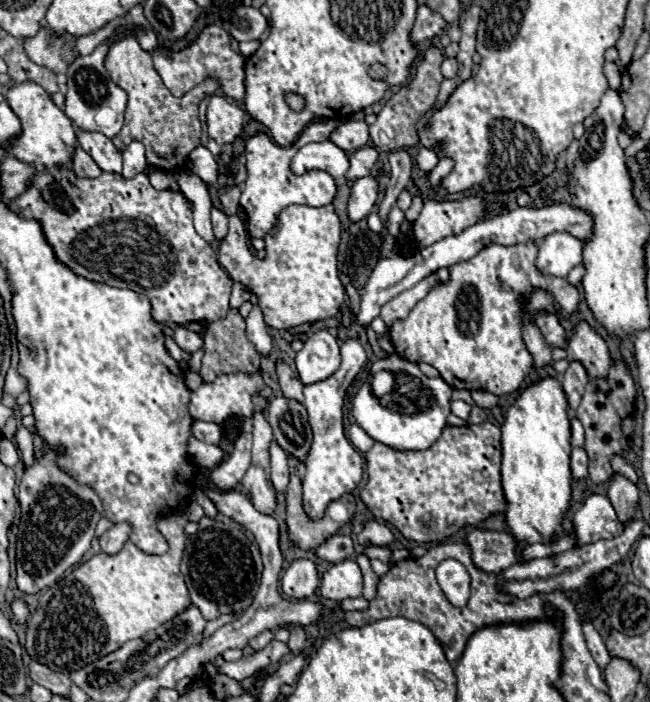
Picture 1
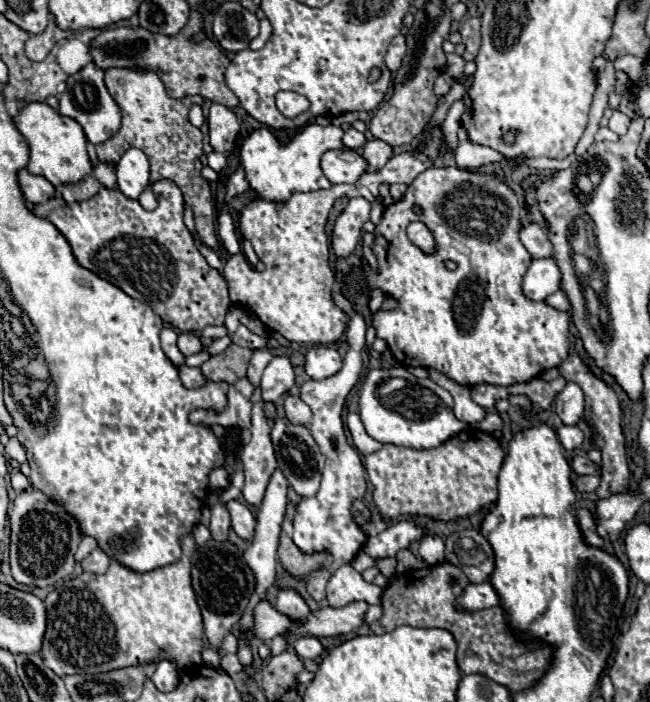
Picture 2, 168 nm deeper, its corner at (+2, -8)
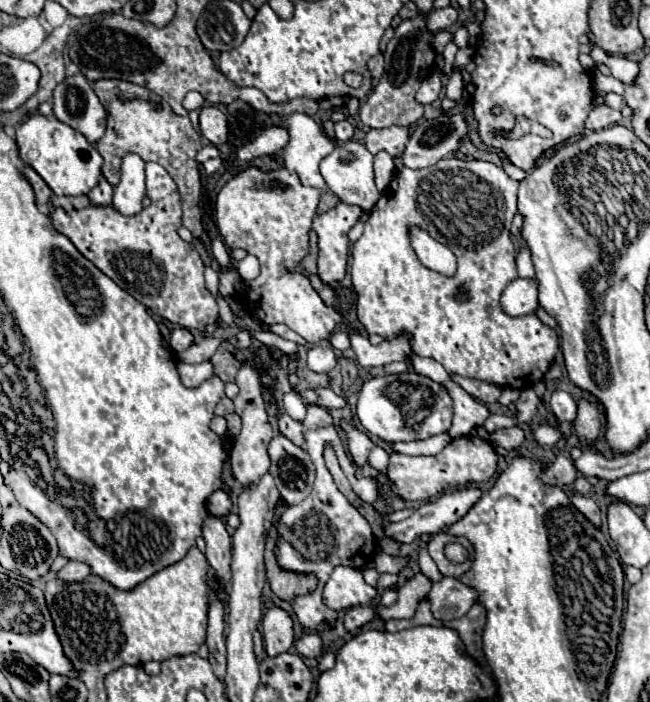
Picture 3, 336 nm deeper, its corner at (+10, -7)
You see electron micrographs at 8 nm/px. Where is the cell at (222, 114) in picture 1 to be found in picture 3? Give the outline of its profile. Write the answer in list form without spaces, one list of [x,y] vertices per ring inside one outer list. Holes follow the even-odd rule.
[[[207,105],[200,109],[200,131],[212,145],[227,142],[228,123],[217,106]]]

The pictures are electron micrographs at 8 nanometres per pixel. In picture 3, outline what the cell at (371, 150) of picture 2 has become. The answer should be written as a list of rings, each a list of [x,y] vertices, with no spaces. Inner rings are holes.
[[[394,125],[394,127],[384,127],[384,129],[370,129],[366,133],[364,143],[370,153],[378,153],[386,149],[394,157],[406,149],[408,139],[410,139],[410,129]]]

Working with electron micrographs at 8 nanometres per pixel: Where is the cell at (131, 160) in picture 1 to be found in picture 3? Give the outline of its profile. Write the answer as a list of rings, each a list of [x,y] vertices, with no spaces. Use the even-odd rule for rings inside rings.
[[[130,153],[122,159],[122,179],[114,189],[114,209],[126,217],[136,215],[144,209],[142,201],[146,197],[144,187],[144,161]]]

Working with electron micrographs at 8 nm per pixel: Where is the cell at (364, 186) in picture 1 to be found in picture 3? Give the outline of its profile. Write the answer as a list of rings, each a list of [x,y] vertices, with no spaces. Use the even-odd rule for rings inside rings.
[[[338,203],[334,209],[316,215],[312,229],[318,235],[318,277],[326,285],[336,285],[344,279],[348,267],[348,231],[356,225],[360,207]]]

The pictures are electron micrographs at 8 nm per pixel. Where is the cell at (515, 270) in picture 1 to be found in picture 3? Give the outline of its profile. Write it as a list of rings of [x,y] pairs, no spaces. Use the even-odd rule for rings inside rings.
[[[394,157],[394,165],[396,165],[396,173],[394,173],[392,183],[380,195],[378,203],[370,211],[370,219],[364,225],[362,237],[352,247],[352,283],[354,283],[354,289],[358,293],[358,319],[360,319],[360,323],[366,327],[366,331],[370,335],[376,333],[376,335],[380,335],[384,339],[390,339],[390,337],[398,335],[400,331],[412,333],[412,351],[416,355],[436,359],[448,373],[458,373],[462,377],[478,379],[478,381],[492,383],[492,385],[506,387],[506,389],[526,389],[526,387],[532,387],[536,383],[536,379],[542,381],[546,369],[552,365],[552,361],[554,361],[554,357],[556,357],[556,353],[560,349],[558,347],[558,335],[556,335],[556,331],[550,329],[550,327],[546,327],[544,323],[540,323],[540,319],[534,313],[526,315],[526,317],[510,317],[500,307],[500,293],[504,291],[504,287],[514,277],[518,277],[516,275],[516,263],[514,263],[514,243],[510,239],[510,225],[512,225],[514,215],[516,215],[516,191],[518,191],[520,183],[514,181],[512,177],[508,177],[502,167],[498,167],[494,163],[488,163],[488,161],[462,161],[462,159],[456,159],[456,157],[446,157],[446,159],[440,159],[434,167],[410,169],[410,167],[402,165],[400,157]],[[412,227],[418,227],[418,229],[426,231],[430,237],[434,237],[436,241],[440,241],[442,245],[446,245],[456,255],[458,269],[456,269],[456,273],[452,277],[438,275],[436,271],[424,267],[418,261],[412,245],[410,245],[410,235],[408,235]]]

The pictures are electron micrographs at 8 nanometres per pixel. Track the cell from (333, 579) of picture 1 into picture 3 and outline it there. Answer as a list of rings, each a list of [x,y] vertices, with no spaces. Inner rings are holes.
[[[336,567],[324,587],[324,603],[334,611],[370,605],[376,595],[376,589],[370,587],[354,567]]]

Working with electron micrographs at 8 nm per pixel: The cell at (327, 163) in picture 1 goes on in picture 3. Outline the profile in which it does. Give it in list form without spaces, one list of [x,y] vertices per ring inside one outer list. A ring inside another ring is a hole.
[[[346,141],[338,143],[334,151],[320,163],[320,173],[326,185],[340,197],[340,201],[348,205],[358,205],[364,211],[370,211],[378,201],[380,193],[374,185],[374,169],[372,169],[372,155],[360,141]]]

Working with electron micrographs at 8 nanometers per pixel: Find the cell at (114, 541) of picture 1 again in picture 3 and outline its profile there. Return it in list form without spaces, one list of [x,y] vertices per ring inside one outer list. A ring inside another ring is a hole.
[[[68,561],[60,571],[58,571],[58,579],[62,579],[64,583],[74,583],[74,581],[82,581],[90,575],[90,567],[86,563],[80,561]]]

